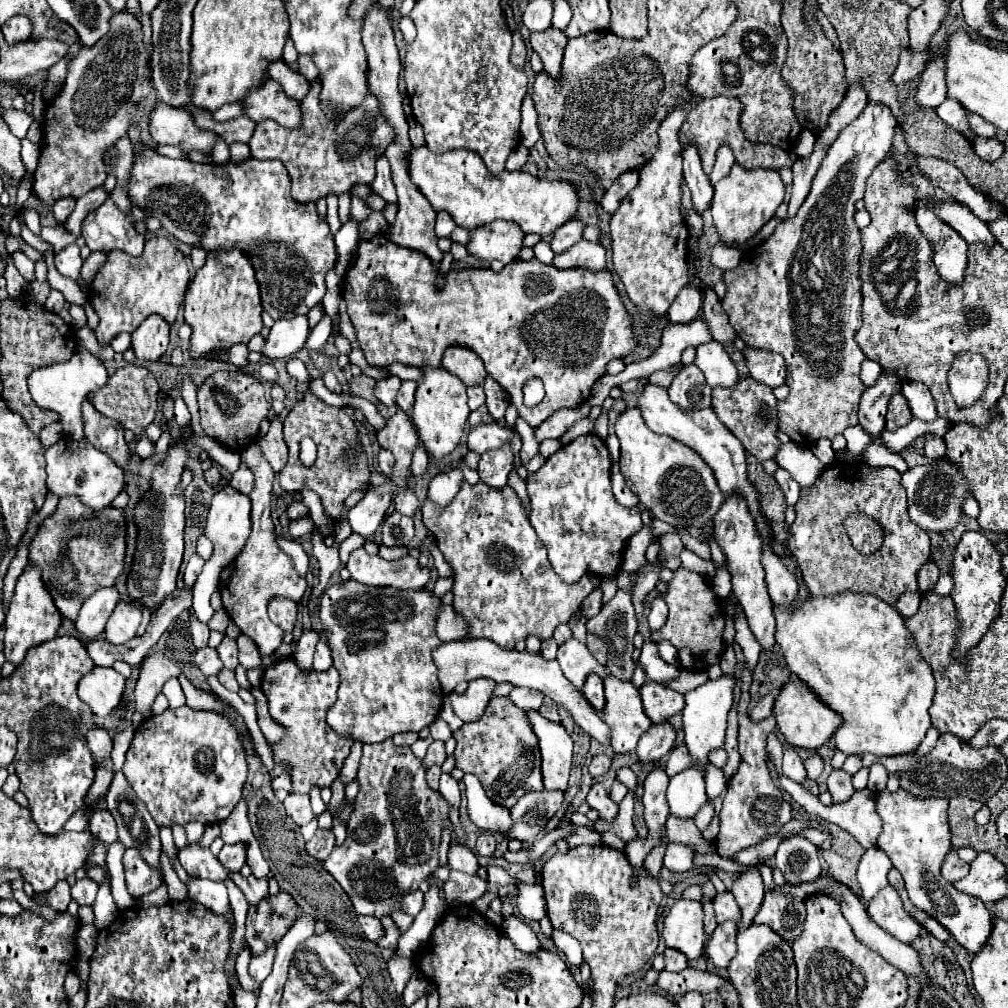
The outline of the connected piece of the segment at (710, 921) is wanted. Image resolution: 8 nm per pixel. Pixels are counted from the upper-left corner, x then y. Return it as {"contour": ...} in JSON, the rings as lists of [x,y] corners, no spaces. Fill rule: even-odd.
{"contour":[[[707,899],[705,903],[703,903],[703,911],[705,911],[705,925],[707,925],[707,939],[711,937],[711,933],[713,933],[713,929],[717,927],[717,923],[715,923],[715,909],[713,909],[713,899]]]}

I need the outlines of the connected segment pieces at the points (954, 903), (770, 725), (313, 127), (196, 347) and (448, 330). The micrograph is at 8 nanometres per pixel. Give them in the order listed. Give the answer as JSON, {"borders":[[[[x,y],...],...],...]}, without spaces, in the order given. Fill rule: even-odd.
{"borders":[[[[883,789],[877,793],[877,815],[883,821],[883,833],[877,839],[877,847],[885,851],[893,867],[901,871],[911,903],[949,929],[959,945],[977,953],[989,937],[991,911],[981,899],[955,889],[941,875],[943,861],[947,853],[953,851],[947,805],[949,799],[919,799],[905,789],[897,789],[895,793]]],[[[738,707],[738,751],[741,765],[727,785],[727,795],[721,809],[721,831],[717,835],[717,849],[723,857],[733,857],[737,851],[757,845],[773,837],[783,823],[791,819],[791,805],[783,799],[781,789],[775,785],[769,773],[767,757],[767,735],[775,729],[775,719],[767,717],[763,721],[753,721],[747,707]]],[[[319,79],[311,83],[311,91],[301,101],[303,107],[303,127],[287,129],[273,121],[263,121],[257,125],[249,147],[255,159],[279,159],[289,171],[293,189],[291,195],[299,203],[317,201],[327,193],[345,193],[355,183],[371,183],[375,177],[375,159],[381,155],[393,139],[393,129],[383,119],[377,99],[373,93],[355,107],[339,123],[325,119],[319,111]]],[[[239,247],[209,251],[203,267],[197,269],[185,295],[185,321],[193,327],[189,347],[191,357],[197,359],[215,349],[247,343],[263,329],[261,313],[261,291],[251,257]]],[[[375,235],[371,239],[361,239],[359,241],[359,249],[357,249],[357,259],[353,263],[353,267],[349,269],[349,273],[345,275],[345,285],[343,285],[343,299],[349,307],[349,317],[351,323],[357,331],[357,339],[361,349],[365,351],[365,359],[369,365],[375,367],[387,367],[391,363],[403,363],[403,365],[413,365],[413,367],[441,367],[441,359],[447,347],[451,345],[461,345],[467,347],[471,351],[475,351],[483,363],[487,365],[489,375],[509,393],[509,401],[517,407],[519,417],[525,419],[527,423],[531,423],[531,427],[539,427],[545,419],[549,419],[557,409],[561,407],[579,407],[581,403],[585,403],[591,397],[591,387],[597,379],[601,379],[605,375],[605,365],[615,359],[615,357],[627,357],[637,349],[637,335],[633,329],[633,319],[613,283],[613,277],[609,271],[601,271],[599,275],[591,273],[591,271],[583,271],[583,269],[557,269],[553,265],[545,265],[537,259],[531,261],[515,261],[505,265],[499,273],[493,269],[461,269],[461,271],[449,271],[447,275],[443,275],[443,289],[437,289],[437,279],[439,279],[439,265],[433,265],[431,259],[419,251],[407,249],[407,247],[399,247],[397,243],[389,241],[387,235]],[[529,377],[541,377],[543,385],[545,385],[545,399],[537,405],[537,407],[525,407],[523,405],[523,383]]]]}

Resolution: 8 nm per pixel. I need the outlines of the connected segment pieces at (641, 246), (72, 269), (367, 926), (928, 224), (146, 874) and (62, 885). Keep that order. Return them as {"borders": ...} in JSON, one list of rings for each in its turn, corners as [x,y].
{"borders":[[[[681,99],[673,105],[673,109],[665,115],[665,119],[659,125],[659,145],[655,155],[639,169],[639,185],[629,191],[629,195],[619,205],[617,213],[611,217],[611,239],[613,239],[613,265],[615,271],[621,275],[621,281],[631,297],[631,301],[641,307],[645,315],[649,315],[649,323],[655,317],[663,317],[667,309],[671,307],[673,299],[679,295],[679,291],[689,283],[687,279],[687,251],[689,251],[689,231],[685,227],[683,215],[681,215],[681,187],[685,183],[683,169],[681,169],[681,143],[679,143],[679,131],[689,115],[689,101]]],[[[69,245],[65,247],[63,251],[59,251],[55,255],[55,267],[61,275],[77,281],[81,277],[81,265],[83,265],[83,259],[79,255],[79,247],[77,245]]],[[[359,915],[359,925],[363,927],[363,933],[367,935],[367,939],[371,939],[371,941],[375,941],[375,943],[377,943],[377,941],[383,937],[383,933],[385,933],[381,921],[375,919],[375,917]]],[[[933,197],[919,199],[919,209],[915,213],[919,227],[923,233],[929,235],[931,243],[935,243],[933,263],[937,267],[937,273],[949,281],[949,283],[963,283],[965,269],[967,269],[967,243],[959,233],[951,227],[947,227],[945,221],[941,221],[935,215],[935,205],[939,201]]],[[[127,849],[123,855],[123,865],[125,865],[127,889],[131,891],[131,895],[135,899],[151,893],[153,889],[157,889],[163,883],[163,877],[159,875],[159,871],[149,867],[137,851]]],[[[59,881],[57,887],[53,887],[49,893],[47,893],[47,901],[49,901],[49,907],[55,909],[55,911],[65,911],[69,901],[71,901],[71,887],[67,881]]]]}

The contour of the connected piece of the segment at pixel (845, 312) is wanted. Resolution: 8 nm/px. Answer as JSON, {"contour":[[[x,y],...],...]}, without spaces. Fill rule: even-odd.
{"contour":[[[869,101],[863,113],[849,123],[829,147],[829,153],[813,179],[813,187],[797,215],[777,225],[775,233],[767,241],[755,249],[747,249],[741,263],[723,273],[723,281],[727,283],[723,309],[727,311],[737,335],[753,349],[783,355],[787,363],[787,385],[791,395],[777,407],[779,429],[801,447],[813,447],[821,437],[833,439],[837,433],[843,433],[847,427],[857,423],[859,397],[865,391],[865,385],[859,379],[859,369],[865,355],[853,339],[861,323],[861,235],[853,221],[853,213],[855,201],[863,199],[867,177],[875,165],[887,157],[895,131],[897,119],[891,109],[883,103]]]}

